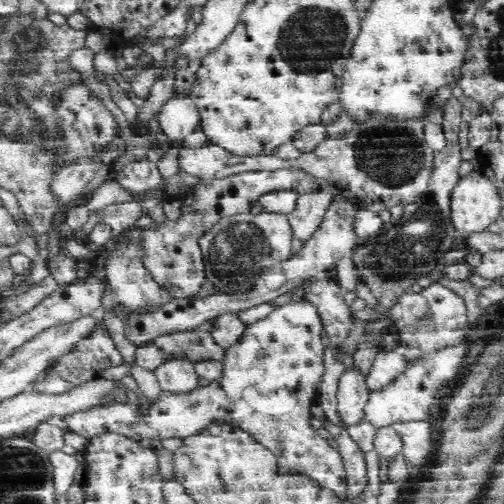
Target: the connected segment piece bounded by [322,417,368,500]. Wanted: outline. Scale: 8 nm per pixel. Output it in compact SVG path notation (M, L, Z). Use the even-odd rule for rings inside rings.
M324 417L323 428L330 432L330 436L336 440L347 472L347 500L356 500L364 494L364 488L368 486L366 476L366 460L364 450L354 442L347 429L340 428Z

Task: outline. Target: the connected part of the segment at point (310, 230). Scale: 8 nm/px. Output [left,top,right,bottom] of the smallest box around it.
[287,190,333,242]

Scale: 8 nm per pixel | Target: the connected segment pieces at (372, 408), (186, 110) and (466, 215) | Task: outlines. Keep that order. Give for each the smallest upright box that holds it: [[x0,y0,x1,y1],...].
[[364,340,469,429],[159,93,201,148],[451,171,500,236]]

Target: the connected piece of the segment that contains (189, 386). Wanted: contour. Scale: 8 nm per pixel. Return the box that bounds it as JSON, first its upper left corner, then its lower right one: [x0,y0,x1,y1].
[153,358,198,394]

